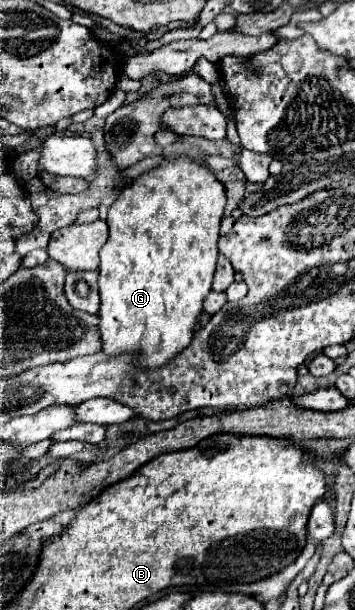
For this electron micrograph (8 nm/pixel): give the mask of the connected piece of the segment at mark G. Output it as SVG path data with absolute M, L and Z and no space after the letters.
M190 157L164 159L158 167L142 173L124 185L108 209L110 239L100 249L100 333L104 351L120 355L138 351L138 367L160 367L180 353L192 339L202 301L210 293L216 257L220 221L226 205L226 189L218 177L202 163Z

